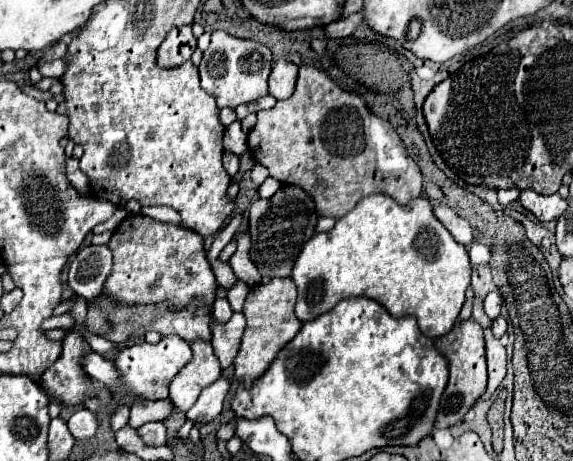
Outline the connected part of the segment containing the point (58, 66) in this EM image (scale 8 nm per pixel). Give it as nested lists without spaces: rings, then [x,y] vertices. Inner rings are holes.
[[[59,59],[59,61],[41,61],[39,73],[43,77],[61,77],[65,73],[65,63],[63,63],[63,59]]]

